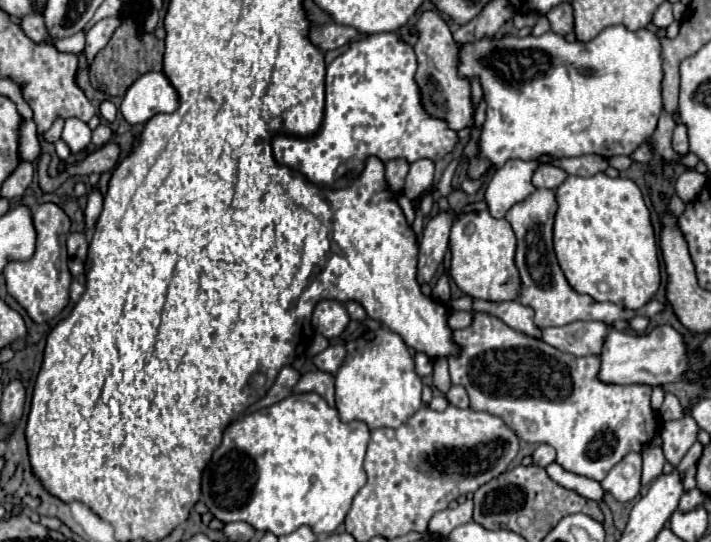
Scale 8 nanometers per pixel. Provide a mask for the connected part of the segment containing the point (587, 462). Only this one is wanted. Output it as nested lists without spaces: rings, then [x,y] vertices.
[[[475,313],[473,325],[455,331],[453,341],[463,347],[459,357],[449,357],[451,383],[465,385],[471,409],[491,413],[509,425],[513,433],[527,443],[547,443],[557,451],[557,463],[575,475],[603,481],[605,475],[629,453],[643,451],[661,429],[661,417],[651,409],[649,385],[605,385],[597,379],[599,357],[573,357],[551,345],[517,333],[487,313]]]

